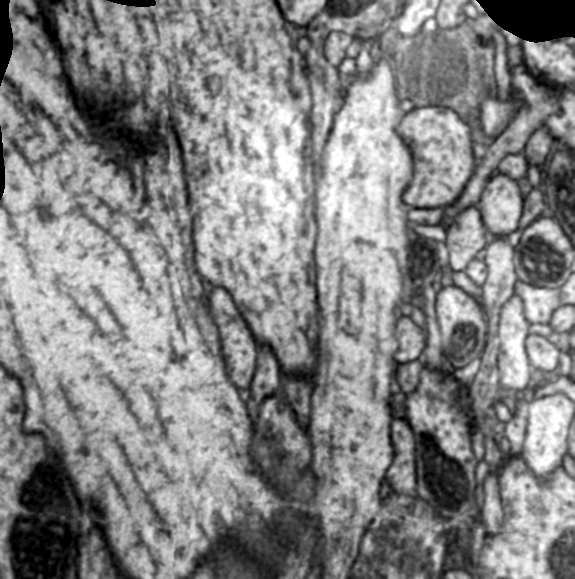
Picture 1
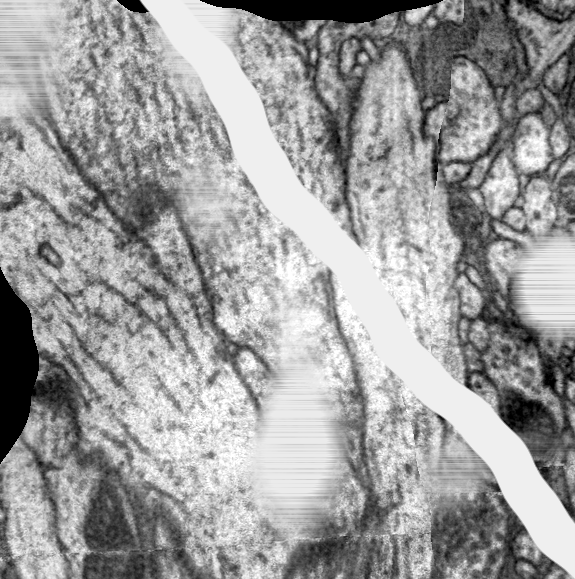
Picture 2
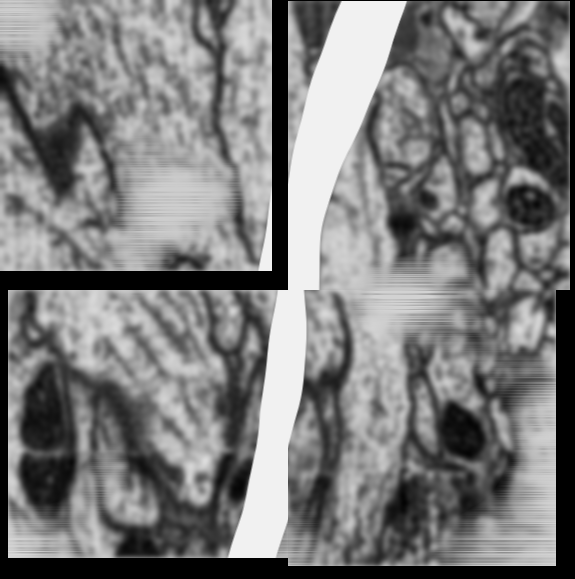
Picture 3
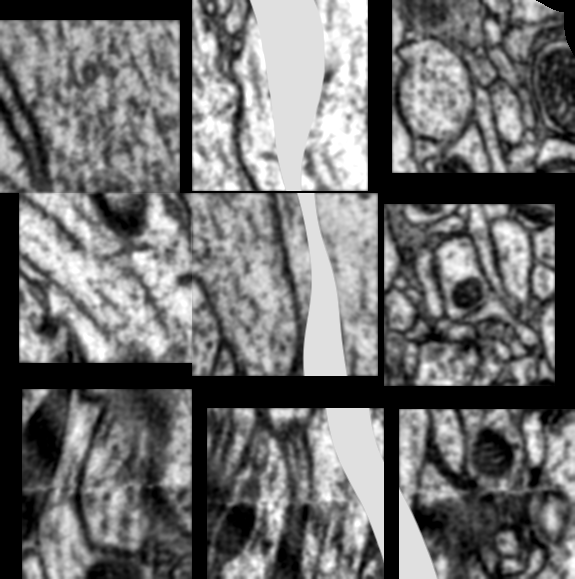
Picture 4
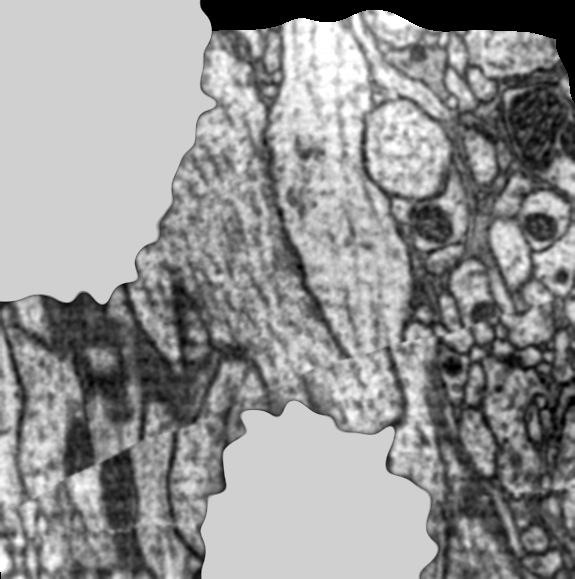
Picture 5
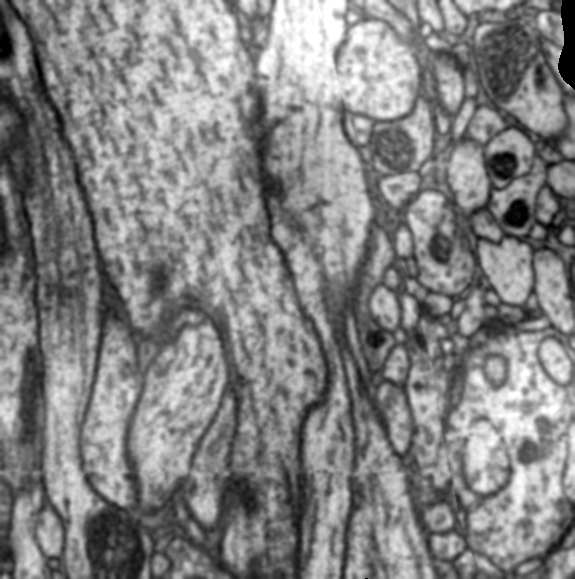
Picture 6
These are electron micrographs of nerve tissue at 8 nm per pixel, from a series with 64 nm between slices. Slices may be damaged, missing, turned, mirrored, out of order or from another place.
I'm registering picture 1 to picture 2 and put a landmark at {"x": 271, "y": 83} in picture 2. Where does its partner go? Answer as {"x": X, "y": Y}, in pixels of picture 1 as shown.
{"x": 255, "y": 58}

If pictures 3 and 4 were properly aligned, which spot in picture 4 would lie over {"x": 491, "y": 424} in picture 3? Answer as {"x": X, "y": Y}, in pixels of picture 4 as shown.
{"x": 527, "y": 442}

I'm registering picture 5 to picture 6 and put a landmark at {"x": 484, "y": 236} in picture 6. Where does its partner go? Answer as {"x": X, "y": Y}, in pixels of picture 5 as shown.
{"x": 529, "y": 300}

